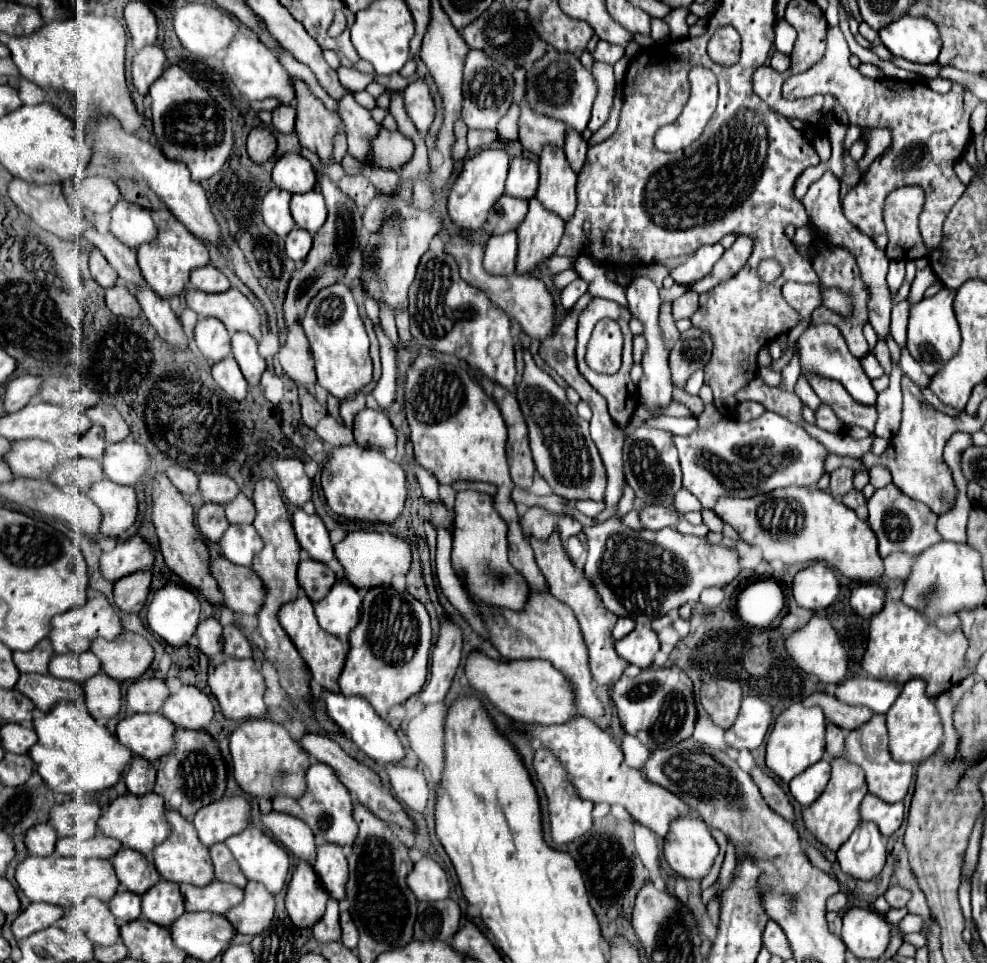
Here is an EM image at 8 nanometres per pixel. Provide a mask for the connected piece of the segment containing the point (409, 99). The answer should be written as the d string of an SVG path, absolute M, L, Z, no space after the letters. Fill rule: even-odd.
M416 80L406 86L402 96L404 96L408 118L414 122L418 132L424 136L434 120L434 102L432 102L428 86L422 80Z

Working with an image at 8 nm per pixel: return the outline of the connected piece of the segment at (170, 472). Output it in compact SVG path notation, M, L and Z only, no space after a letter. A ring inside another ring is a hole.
M172 466L166 470L166 476L170 478L170 482L184 494L184 496L190 496L190 494L196 494L198 492L198 478L192 470L188 468L182 468L182 466Z

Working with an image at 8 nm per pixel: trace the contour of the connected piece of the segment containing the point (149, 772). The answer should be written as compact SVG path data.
M138 756L132 758L130 768L126 772L128 792L142 796L154 788L154 780L156 780L156 770L152 768L152 764L144 758L138 758Z

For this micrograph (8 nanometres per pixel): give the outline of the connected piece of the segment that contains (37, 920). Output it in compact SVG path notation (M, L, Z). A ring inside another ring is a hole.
M30 904L12 922L12 934L16 936L16 940L28 938L34 932L40 932L40 930L52 926L60 918L62 918L62 908L56 908L52 904Z

